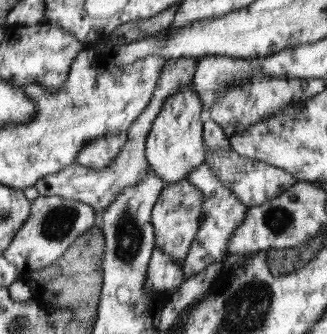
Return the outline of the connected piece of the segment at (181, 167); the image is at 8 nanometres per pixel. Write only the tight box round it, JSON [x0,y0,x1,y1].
[145,82,205,182]

